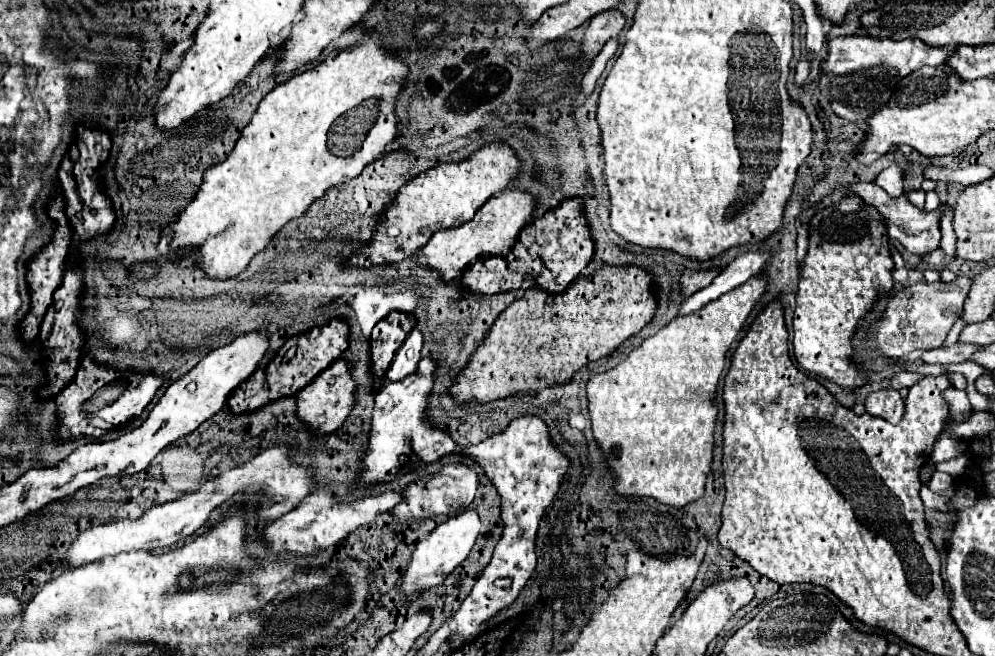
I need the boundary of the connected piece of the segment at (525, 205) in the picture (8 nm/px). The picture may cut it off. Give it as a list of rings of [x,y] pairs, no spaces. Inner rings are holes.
[[[505,190],[499,196],[489,198],[489,202],[485,202],[473,220],[455,226],[455,228],[447,228],[447,230],[439,230],[437,234],[433,234],[433,238],[427,242],[425,248],[421,248],[421,252],[415,258],[415,264],[421,268],[429,268],[439,272],[439,276],[445,282],[455,280],[455,276],[461,276],[461,270],[467,264],[473,264],[477,258],[481,256],[497,256],[497,254],[509,254],[511,246],[517,242],[519,232],[523,230],[523,226],[529,222],[531,212],[533,212],[535,200],[529,192],[521,192],[521,190]]]

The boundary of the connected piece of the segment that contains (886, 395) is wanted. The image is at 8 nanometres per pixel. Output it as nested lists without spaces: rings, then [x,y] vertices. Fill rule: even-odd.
[[[883,388],[879,392],[873,392],[865,400],[865,412],[877,418],[883,418],[891,424],[897,424],[903,416],[903,400],[897,390]]]

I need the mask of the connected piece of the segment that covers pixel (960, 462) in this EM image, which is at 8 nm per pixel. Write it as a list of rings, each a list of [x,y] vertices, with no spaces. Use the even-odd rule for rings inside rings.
[[[962,454],[949,461],[937,464],[937,470],[939,470],[939,472],[947,472],[947,474],[951,474],[953,478],[957,478],[957,476],[961,476],[961,472],[965,472],[967,466],[969,466],[969,456]]]

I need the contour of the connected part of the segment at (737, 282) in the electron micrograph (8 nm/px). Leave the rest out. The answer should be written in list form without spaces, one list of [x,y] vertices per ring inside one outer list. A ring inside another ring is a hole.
[[[751,250],[751,252],[745,252],[741,254],[735,262],[731,262],[707,288],[691,294],[689,298],[685,298],[679,306],[679,316],[689,316],[697,310],[701,310],[705,304],[717,300],[721,294],[745,284],[751,276],[757,276],[765,264],[769,254],[765,252],[757,252],[757,250]]]

